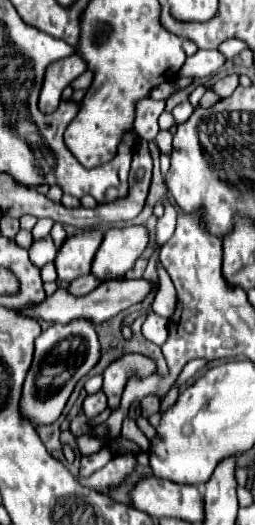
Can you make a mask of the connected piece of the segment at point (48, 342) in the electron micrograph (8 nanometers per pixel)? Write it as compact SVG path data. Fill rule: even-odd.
M77 319L77 323L67 325L53 323L35 341L35 357L25 379L21 413L25 413L31 423L53 423L61 415L75 383L85 377L97 361L99 341L91 323L85 323L85 319Z

